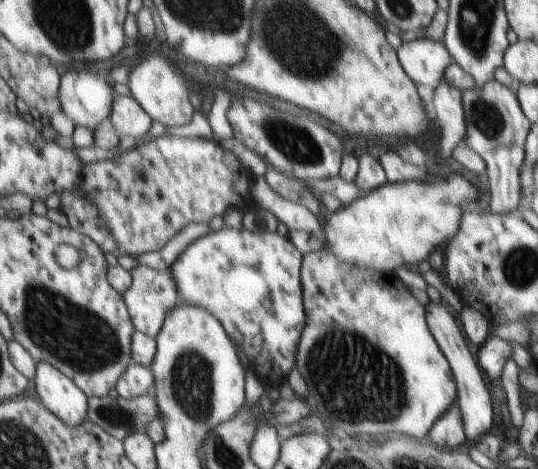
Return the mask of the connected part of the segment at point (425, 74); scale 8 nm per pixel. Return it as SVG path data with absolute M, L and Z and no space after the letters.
M429 38L408 43L399 42L397 53L400 54L400 64L413 81L434 88L444 80L444 73L452 62L444 42Z

